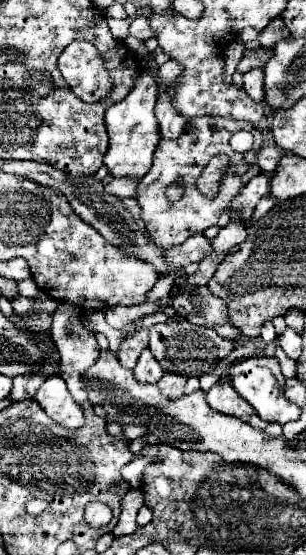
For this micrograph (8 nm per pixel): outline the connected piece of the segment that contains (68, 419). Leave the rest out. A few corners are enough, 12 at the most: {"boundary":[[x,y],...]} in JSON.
{"boundary":[[49,376],[35,400],[65,428],[81,428],[83,412],[61,376]]}

